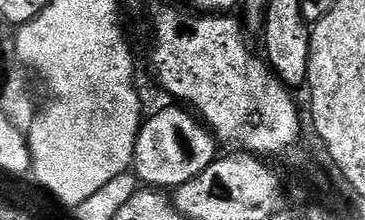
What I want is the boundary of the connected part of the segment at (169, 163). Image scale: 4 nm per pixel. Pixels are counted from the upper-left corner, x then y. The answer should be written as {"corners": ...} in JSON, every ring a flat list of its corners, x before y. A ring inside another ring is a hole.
{"corners":[[178,104,169,105,156,111,151,118,149,115,138,129,132,170,138,182,150,188,188,184,188,180,200,176,220,154,214,135,189,109]]}

